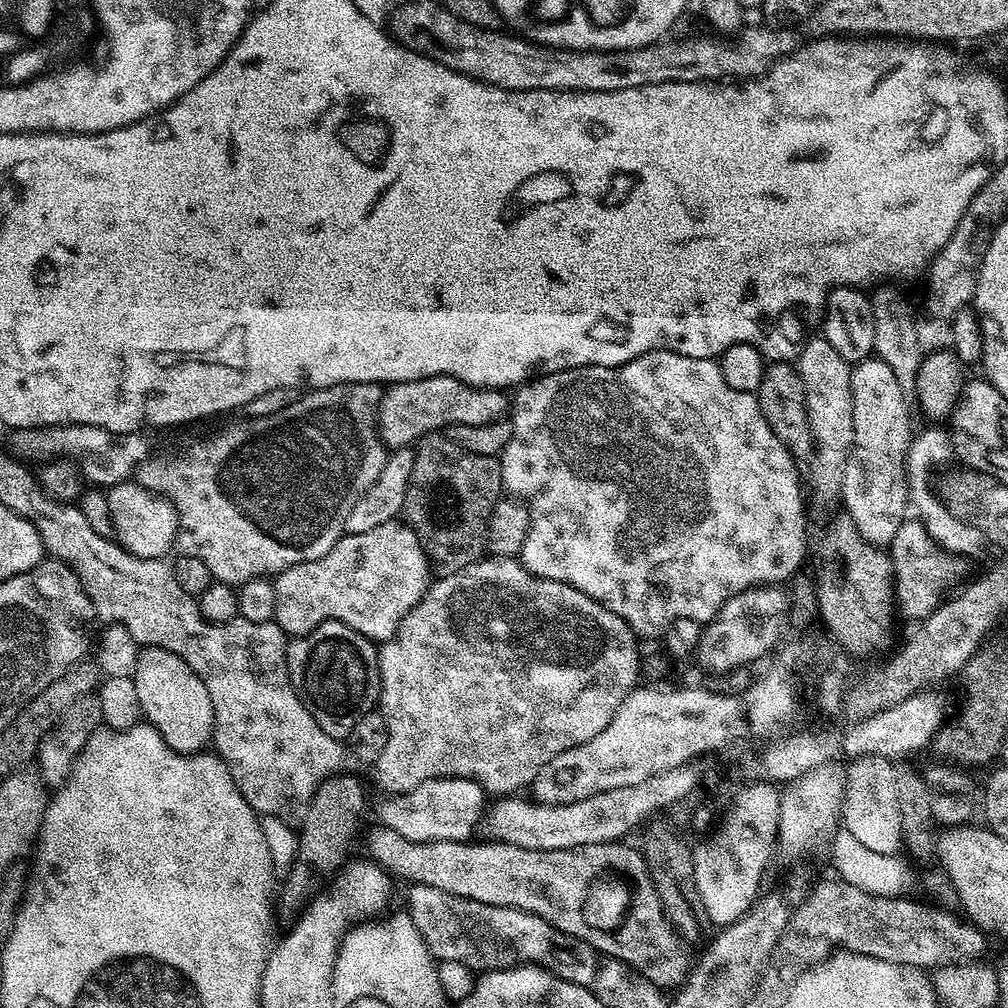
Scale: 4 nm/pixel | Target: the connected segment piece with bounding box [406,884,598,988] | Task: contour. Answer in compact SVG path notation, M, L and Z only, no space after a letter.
M413 884L407 890L408 917L437 961L462 962L462 966L476 974L493 972L496 968L515 968L517 964L534 964L583 988L595 985L598 953L582 942L582 938L574 938L550 926L550 922L517 908L458 898L458 894L446 894L446 890L434 890L434 886L425 884Z

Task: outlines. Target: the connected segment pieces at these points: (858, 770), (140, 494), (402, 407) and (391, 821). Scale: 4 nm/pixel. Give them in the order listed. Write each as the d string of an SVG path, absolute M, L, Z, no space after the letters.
M861 756L847 765L845 800L842 807L843 831L854 834L866 850L886 856L897 855L901 851L904 836L902 834L902 814L898 810L896 790L897 769L893 761L881 756Z
M139 482L114 484L106 492L110 502L110 518L118 542L127 552L143 560L158 560L167 557L172 543L177 543L180 518L176 508L164 496L158 496Z
M427 376L421 380L402 380L384 388L384 397L380 403L380 436L384 439L389 449L407 448L415 445L441 430L457 424L458 426L486 426L495 420L505 419L510 408L510 400L501 389L498 388L474 388L470 384L464 384L455 380L453 376Z
M439 776L433 780L427 780L422 782L414 790L409 792L402 792L396 795L393 795L391 798L385 799L388 800L380 808L380 820L379 823L385 828L390 830L398 830L398 834L402 834L402 838L410 838L414 842L430 842L431 840L463 840L465 842L471 841L473 839L472 831L480 824L480 819L485 819L486 808L484 812L484 796L486 797L486 789L483 785L479 784L477 780L470 780L466 776Z

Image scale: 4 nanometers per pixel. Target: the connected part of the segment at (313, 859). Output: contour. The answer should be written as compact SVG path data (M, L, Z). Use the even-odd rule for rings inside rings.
M337 771L317 784L312 801L303 809L304 825L298 828L296 859L292 862L292 877L288 880L288 896L292 900L311 897L317 891L316 879L320 872L335 873L345 863L344 855L356 836L356 827L364 812L364 784L358 777L344 771Z

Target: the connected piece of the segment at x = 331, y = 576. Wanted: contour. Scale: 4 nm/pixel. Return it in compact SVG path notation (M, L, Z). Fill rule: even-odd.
M399 519L366 534L345 534L322 558L284 569L275 577L274 619L289 637L305 636L322 622L337 620L367 640L391 640L402 618L428 592L430 561L414 530Z

